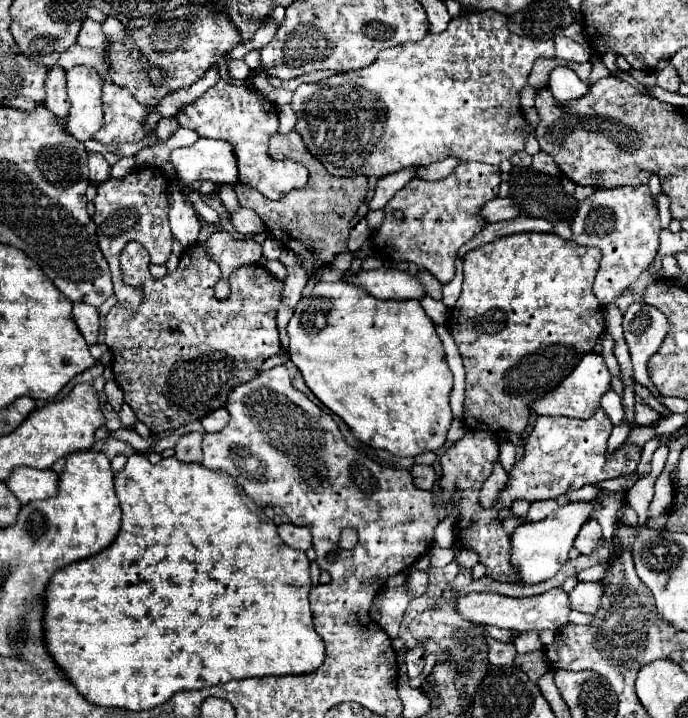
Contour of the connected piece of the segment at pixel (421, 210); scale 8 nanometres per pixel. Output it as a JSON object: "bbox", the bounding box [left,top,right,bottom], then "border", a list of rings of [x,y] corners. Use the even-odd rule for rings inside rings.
{"bbox":[374,162,500,284],"border":[[[460,162],[442,180],[410,180],[384,206],[384,224],[374,234],[374,244],[392,260],[416,262],[446,284],[454,278],[454,262],[458,248],[468,242],[486,222],[480,218],[480,206],[496,198],[500,170],[492,164]],[[398,212],[402,218],[398,218]]]}

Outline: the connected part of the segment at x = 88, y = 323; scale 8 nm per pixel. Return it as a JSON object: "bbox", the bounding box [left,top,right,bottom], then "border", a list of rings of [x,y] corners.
{"bbox":[74,304,100,346],"border":[[[74,304],[74,320],[82,332],[82,336],[86,338],[86,342],[92,346],[98,340],[98,328],[100,328],[100,316],[98,310],[90,304]]]}

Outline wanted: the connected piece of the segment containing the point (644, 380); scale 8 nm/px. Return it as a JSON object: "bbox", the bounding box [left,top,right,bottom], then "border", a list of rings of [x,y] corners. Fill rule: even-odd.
{"bbox":[622,302,668,388],"border":[[[634,302],[624,312],[622,326],[624,326],[624,338],[630,348],[630,356],[634,364],[634,380],[650,388],[654,384],[648,376],[646,364],[650,356],[660,348],[668,332],[668,320],[658,308],[646,302]]]}

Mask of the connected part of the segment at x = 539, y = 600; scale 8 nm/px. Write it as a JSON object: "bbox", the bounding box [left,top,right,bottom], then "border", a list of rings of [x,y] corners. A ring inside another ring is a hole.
{"bbox":[454,588,570,632],"border":[[[552,588],[544,594],[532,596],[532,598],[508,598],[500,594],[464,594],[458,598],[454,610],[470,622],[476,624],[486,624],[486,626],[498,626],[498,628],[508,628],[508,630],[518,630],[518,632],[542,632],[542,630],[560,630],[564,628],[570,620],[570,594],[564,588]]]}

